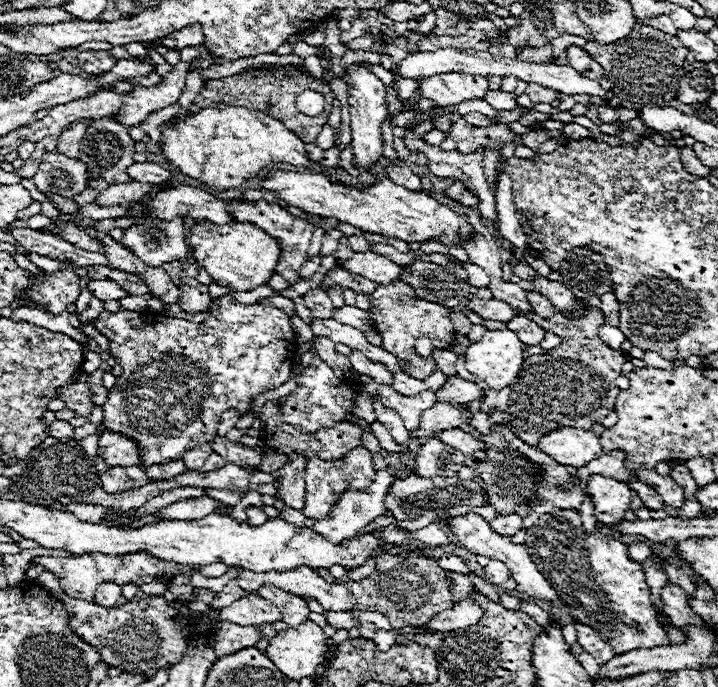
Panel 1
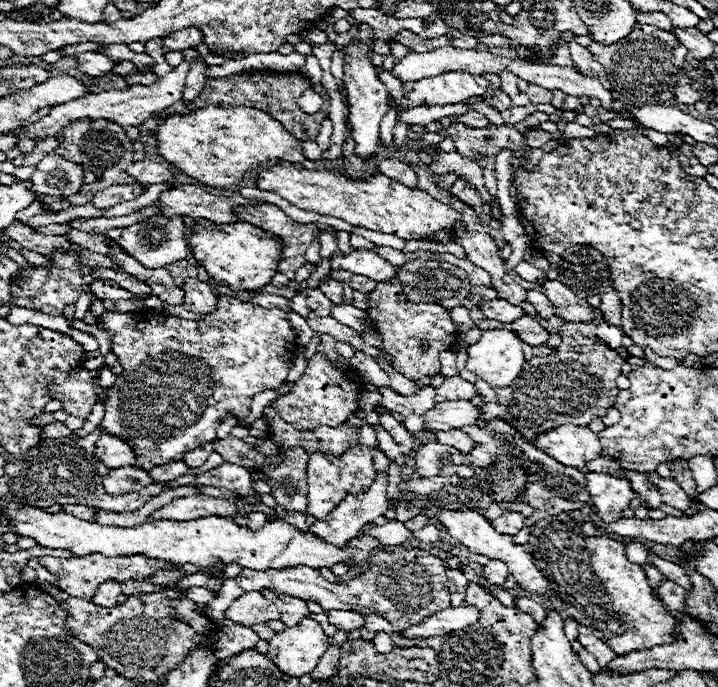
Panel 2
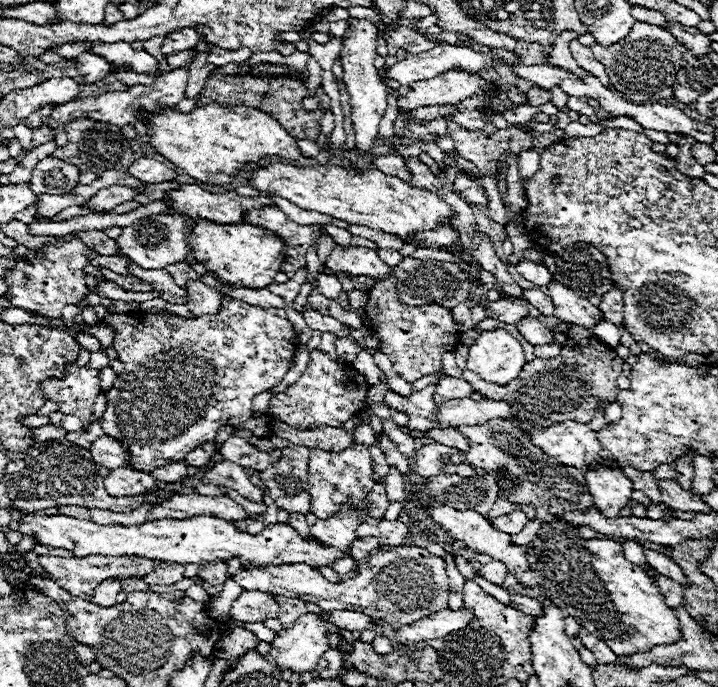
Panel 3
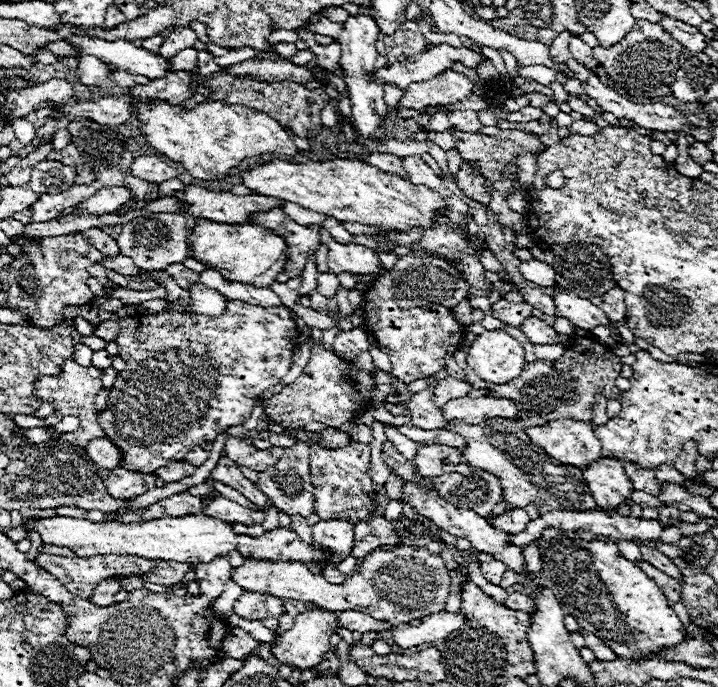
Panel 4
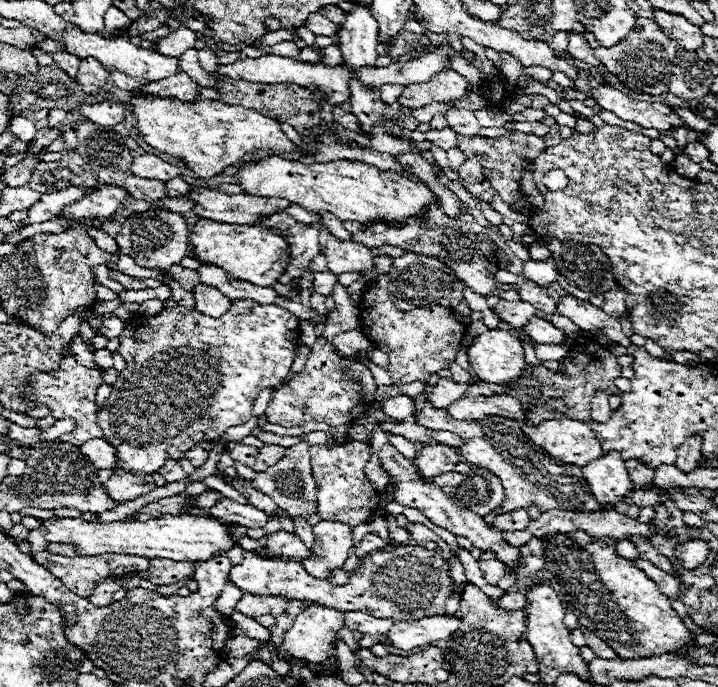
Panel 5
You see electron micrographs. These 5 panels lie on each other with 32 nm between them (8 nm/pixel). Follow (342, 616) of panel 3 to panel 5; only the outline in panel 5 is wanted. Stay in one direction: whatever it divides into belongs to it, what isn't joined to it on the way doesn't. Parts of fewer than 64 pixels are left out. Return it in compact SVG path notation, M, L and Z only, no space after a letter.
M346 612L344 614L344 626L350 628L352 632L358 630L362 634L372 634L372 636L378 636L378 634L384 634L392 628L392 620L384 620L384 618L374 618L370 614L364 614L364 612Z

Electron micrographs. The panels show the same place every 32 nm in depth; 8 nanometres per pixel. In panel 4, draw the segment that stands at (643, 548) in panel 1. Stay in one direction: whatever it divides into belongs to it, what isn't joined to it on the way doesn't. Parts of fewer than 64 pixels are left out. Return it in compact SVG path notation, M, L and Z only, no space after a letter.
M618 542L620 546L620 554L624 554L624 558L628 558L630 562L642 562L642 554L640 554L640 548L636 542Z

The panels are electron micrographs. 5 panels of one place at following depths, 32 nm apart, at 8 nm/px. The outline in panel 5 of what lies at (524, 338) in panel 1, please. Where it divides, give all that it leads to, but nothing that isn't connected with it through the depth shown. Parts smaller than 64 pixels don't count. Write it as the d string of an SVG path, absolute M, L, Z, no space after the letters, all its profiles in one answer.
M530 318L522 328L522 332L536 344L564 344L564 332L540 318Z

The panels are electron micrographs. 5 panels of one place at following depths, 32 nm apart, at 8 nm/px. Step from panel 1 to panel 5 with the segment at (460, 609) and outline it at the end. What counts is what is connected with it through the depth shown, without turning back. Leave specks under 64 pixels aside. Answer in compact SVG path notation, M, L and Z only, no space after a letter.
M436 614L416 622L398 622L390 628L388 638L392 646L400 650L412 650L414 646L448 638L448 634L452 634L460 624L460 618L452 614Z

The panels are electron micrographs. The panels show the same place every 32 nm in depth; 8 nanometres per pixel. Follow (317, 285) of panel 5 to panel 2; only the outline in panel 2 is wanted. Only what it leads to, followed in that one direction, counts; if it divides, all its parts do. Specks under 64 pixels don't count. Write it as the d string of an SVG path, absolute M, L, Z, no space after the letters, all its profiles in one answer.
M324 280L324 282L320 284L320 290L322 290L334 304L338 304L338 306L342 304L342 292L344 292L344 290L342 290L342 284L340 284L340 282L334 282L334 280L328 280L328 282L326 282L326 280Z

